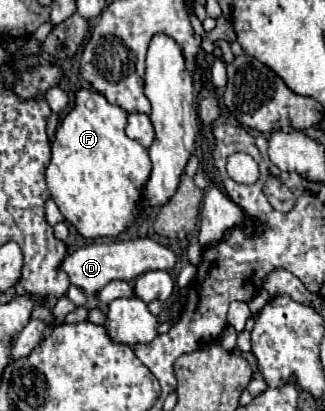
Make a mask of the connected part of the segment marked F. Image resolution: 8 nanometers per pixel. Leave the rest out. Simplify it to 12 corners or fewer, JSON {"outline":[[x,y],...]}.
{"outline":[[79,89],[47,187],[87,239],[141,213],[147,149],[127,113]]}

